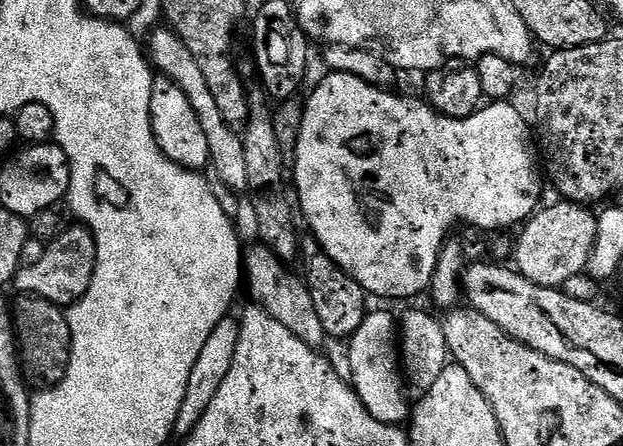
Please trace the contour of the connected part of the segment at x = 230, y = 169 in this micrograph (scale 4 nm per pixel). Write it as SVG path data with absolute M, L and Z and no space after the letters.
M160 26L160 31L155 31L151 35L151 51L149 47L149 62L162 78L173 81L189 97L189 105L193 105L193 113L201 121L201 129L205 129L205 138L209 140L209 147L215 147L215 151L209 151L211 158L210 166L215 167L214 174L220 179L229 190L236 193L247 191L249 176L247 173L247 163L245 159L245 145L239 147L243 142L243 136L236 128L225 121L225 116L221 114L221 108L215 104L213 93L209 89L209 84L205 81L205 76L201 73L201 68L197 66L197 60L189 49L185 49L185 41L177 37L177 33L170 27Z

